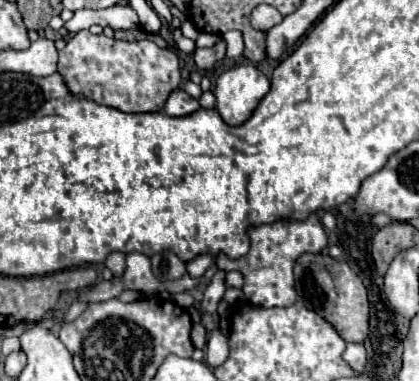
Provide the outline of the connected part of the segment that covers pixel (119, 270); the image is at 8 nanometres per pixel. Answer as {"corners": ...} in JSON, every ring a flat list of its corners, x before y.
{"corners":[[111,253,111,255,107,257,105,265,113,271,115,277,123,275,123,271,125,271,125,253]]}

